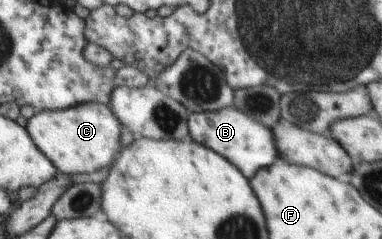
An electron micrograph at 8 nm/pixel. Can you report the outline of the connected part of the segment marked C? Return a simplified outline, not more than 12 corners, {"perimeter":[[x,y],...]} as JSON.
{"perimeter":[[111,108],[34,113],[24,130],[58,173],[93,173],[119,148]]}

